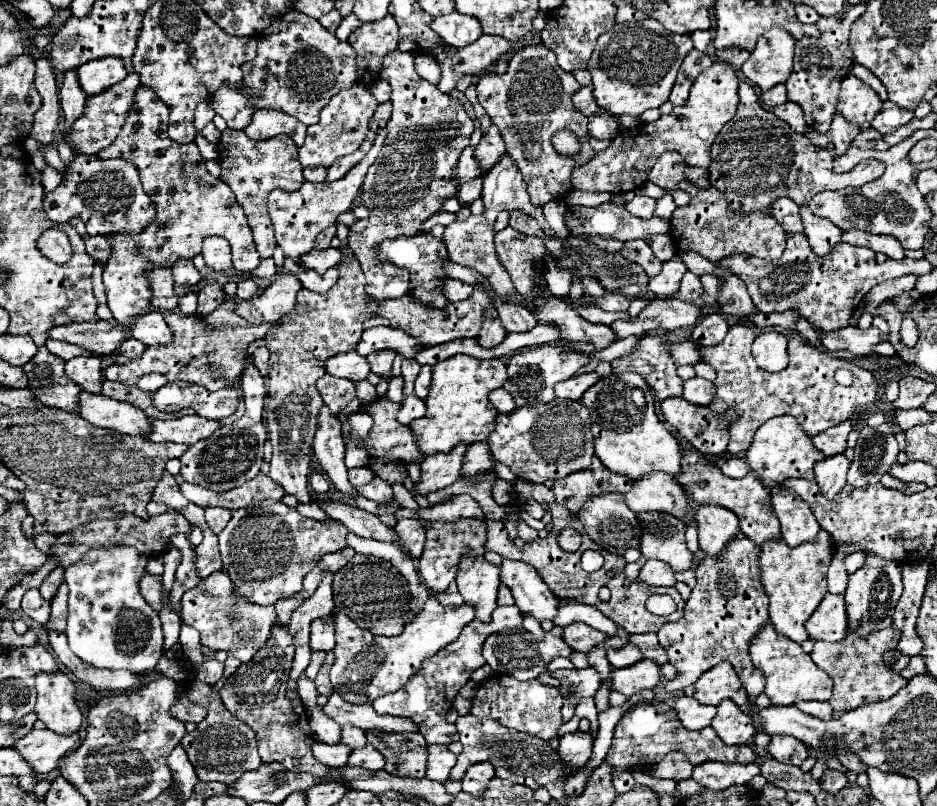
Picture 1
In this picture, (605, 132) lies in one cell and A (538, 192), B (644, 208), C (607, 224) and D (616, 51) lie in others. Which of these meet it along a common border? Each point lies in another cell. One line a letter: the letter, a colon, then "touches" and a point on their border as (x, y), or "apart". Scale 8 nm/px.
A: touches (587, 126)
B: apart
C: apart
D: touches (612, 114)

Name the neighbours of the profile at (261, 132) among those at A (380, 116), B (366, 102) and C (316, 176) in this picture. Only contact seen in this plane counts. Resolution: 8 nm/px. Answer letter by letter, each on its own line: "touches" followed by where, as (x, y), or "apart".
A: apart
B: touches (305, 137)
C: apart

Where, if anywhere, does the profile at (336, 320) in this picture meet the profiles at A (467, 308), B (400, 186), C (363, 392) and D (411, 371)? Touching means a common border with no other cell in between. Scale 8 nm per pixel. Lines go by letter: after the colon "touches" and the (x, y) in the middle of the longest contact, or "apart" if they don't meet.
A: touches (371, 309)
B: touches (363, 273)
C: apart
D: apart

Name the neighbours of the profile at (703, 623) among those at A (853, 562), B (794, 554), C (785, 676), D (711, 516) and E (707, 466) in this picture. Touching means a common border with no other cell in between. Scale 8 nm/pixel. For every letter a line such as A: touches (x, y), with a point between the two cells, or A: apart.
A: apart
B: touches (762, 584)
C: touches (752, 661)
D: touches (723, 548)
E: touches (749, 538)

